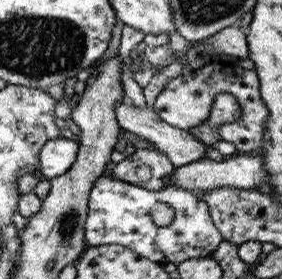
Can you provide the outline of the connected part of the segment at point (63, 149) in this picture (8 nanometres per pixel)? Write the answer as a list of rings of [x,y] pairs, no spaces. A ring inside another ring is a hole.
[[[60,137],[49,139],[44,142],[40,152],[38,152],[38,167],[45,179],[51,180],[53,177],[62,175],[70,164],[74,162],[77,152],[76,139]]]

